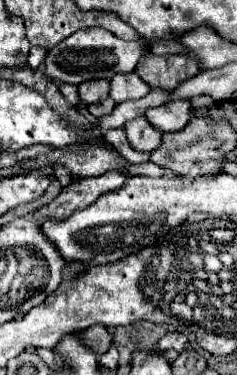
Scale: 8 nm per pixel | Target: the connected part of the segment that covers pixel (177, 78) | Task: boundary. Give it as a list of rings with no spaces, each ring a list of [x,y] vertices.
[[[145,53],[135,69],[141,79],[145,79],[151,87],[175,89],[181,81],[197,75],[201,71],[197,59],[191,55],[165,55],[157,57],[153,53]]]

